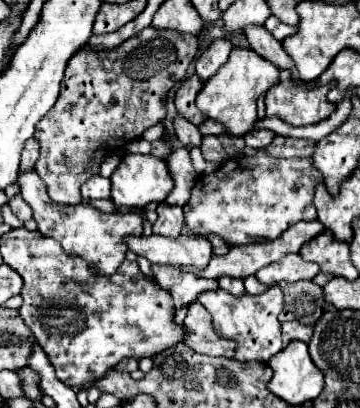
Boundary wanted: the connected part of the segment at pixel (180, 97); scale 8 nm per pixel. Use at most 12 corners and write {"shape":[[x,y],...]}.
{"shape":[[197,76],[183,80],[175,92],[175,108],[179,116],[197,120],[195,96],[201,90]]}

